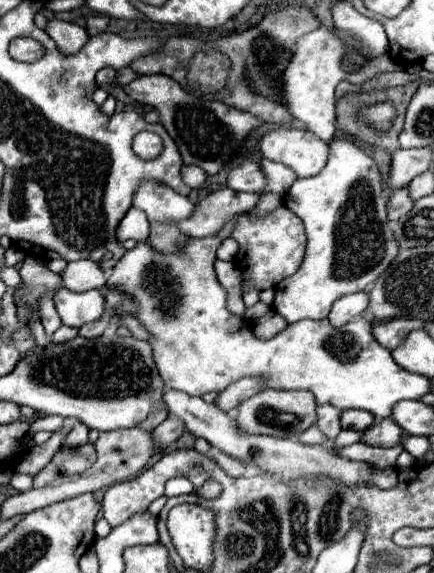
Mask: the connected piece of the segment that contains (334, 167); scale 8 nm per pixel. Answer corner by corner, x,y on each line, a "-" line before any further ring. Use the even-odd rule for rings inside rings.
332,138
328,146
330,146
330,156
324,170
316,176
296,180
284,198
285,205
292,212
296,212
304,222
308,238
306,258
300,264
298,272
290,278
284,278
276,286
274,310
282,318
286,318
288,324
294,324
304,318
310,320
326,318
334,300
346,294
362,292
366,286
374,284
376,278
388,268
392,258
396,258
398,254
398,246
386,218
386,200
382,198
382,178
376,168
376,162
364,150
360,150
356,144
344,138

